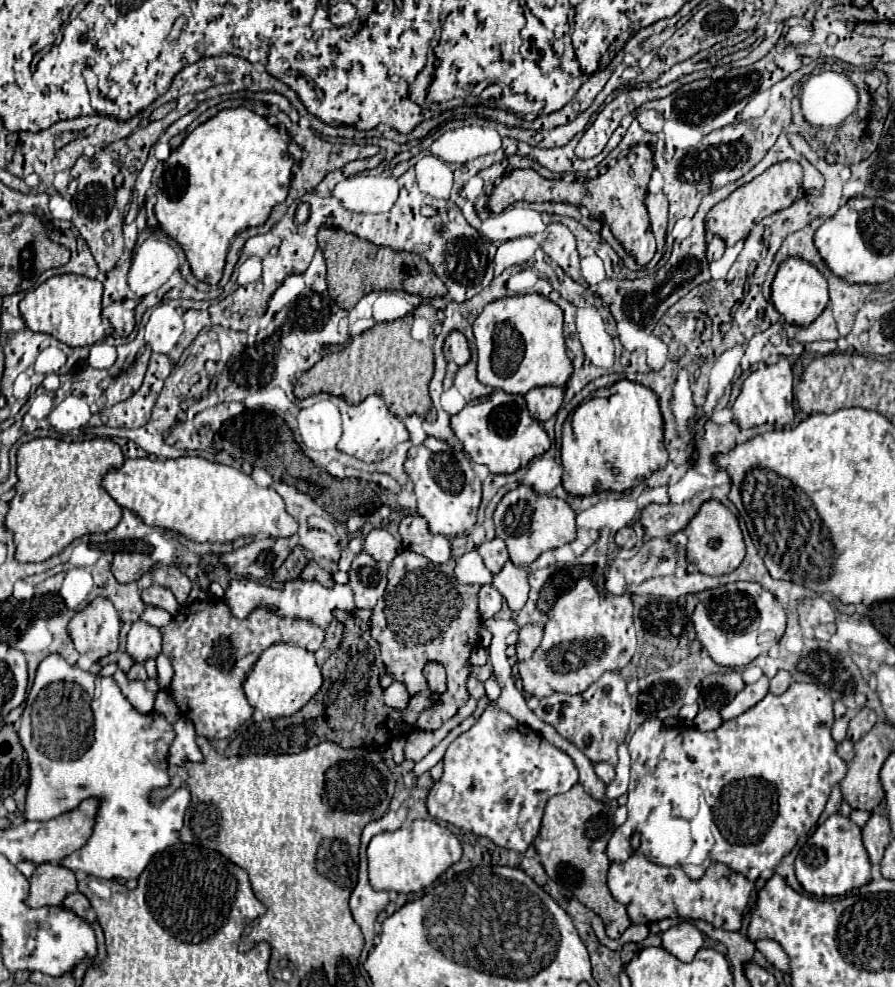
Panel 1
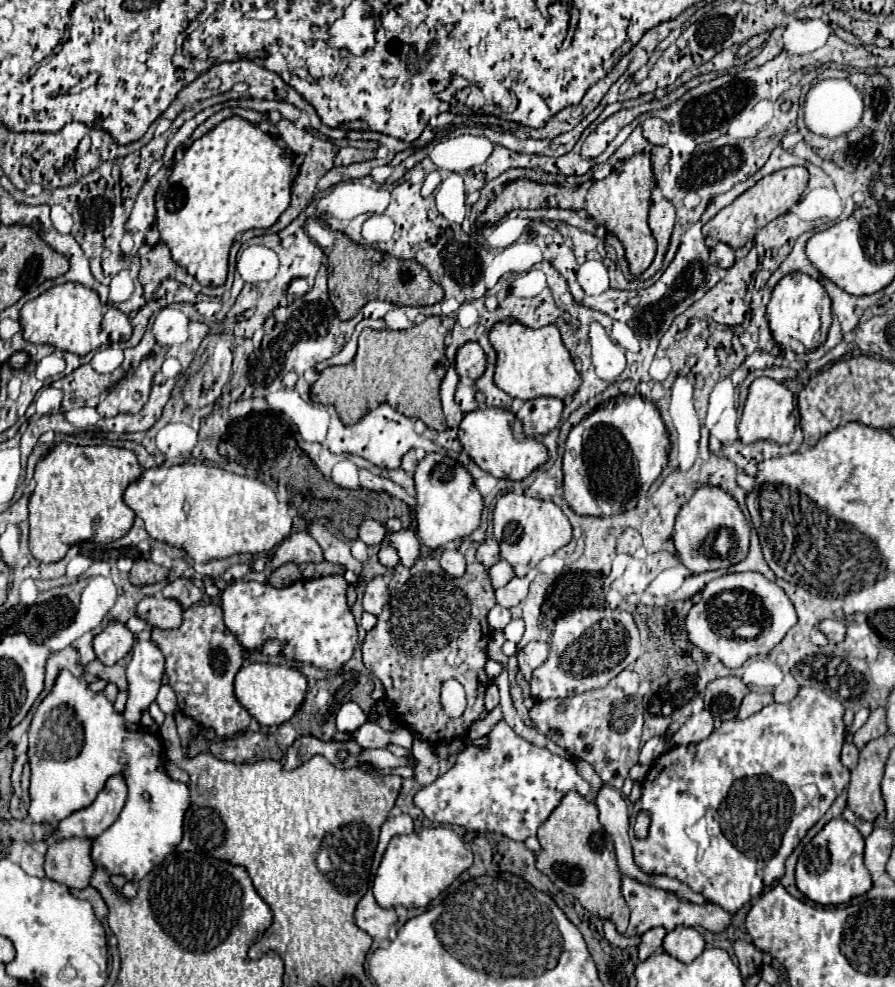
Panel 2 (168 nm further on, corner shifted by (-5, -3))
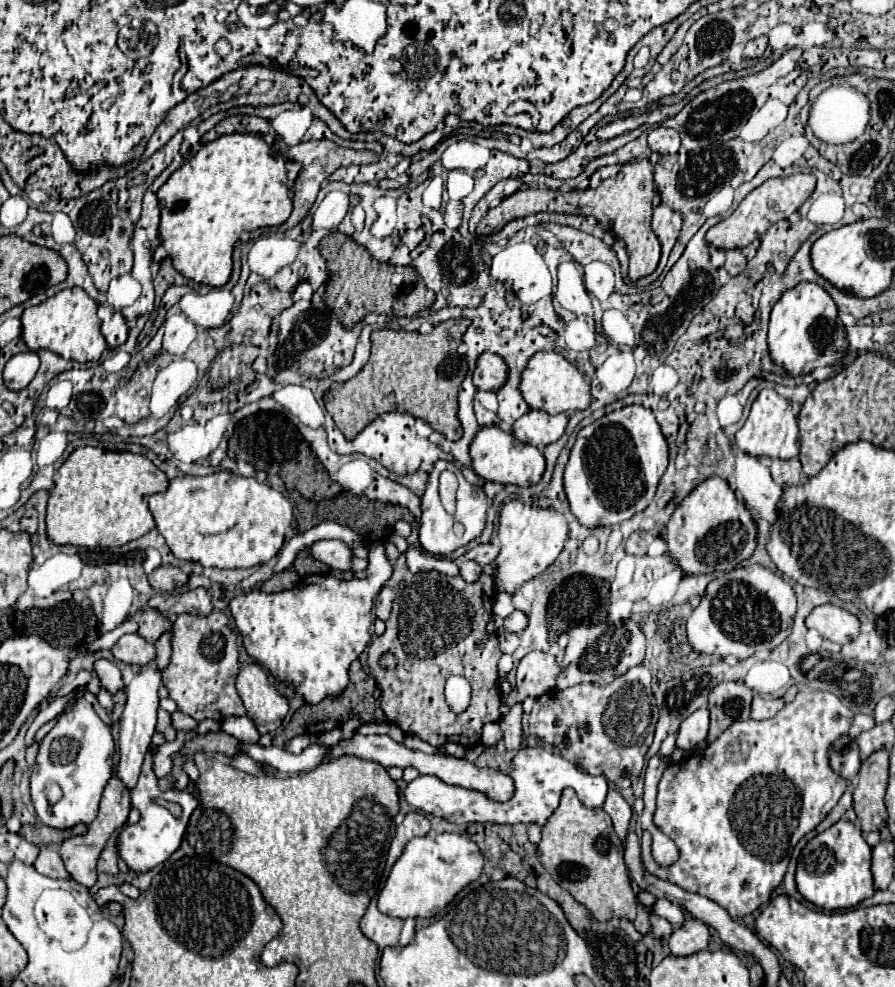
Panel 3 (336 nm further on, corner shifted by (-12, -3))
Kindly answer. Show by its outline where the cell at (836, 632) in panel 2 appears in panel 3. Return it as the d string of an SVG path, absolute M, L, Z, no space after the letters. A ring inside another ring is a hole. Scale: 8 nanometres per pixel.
M833 604L817 606L807 616L805 624L807 628L817 630L823 638L837 642L837 644L847 644L859 634L859 618Z

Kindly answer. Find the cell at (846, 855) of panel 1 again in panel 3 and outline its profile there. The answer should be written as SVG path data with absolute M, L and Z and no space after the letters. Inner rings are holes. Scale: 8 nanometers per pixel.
M841 818L829 830L809 840L797 862L795 882L805 900L825 910L847 910L873 896L875 886L871 876L871 848L861 830L853 822Z

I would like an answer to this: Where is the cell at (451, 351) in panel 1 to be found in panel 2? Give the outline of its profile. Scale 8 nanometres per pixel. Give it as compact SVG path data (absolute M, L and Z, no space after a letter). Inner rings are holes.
M468 342L462 348L458 348L456 354L456 372L460 376L478 380L486 370L486 356L478 342Z

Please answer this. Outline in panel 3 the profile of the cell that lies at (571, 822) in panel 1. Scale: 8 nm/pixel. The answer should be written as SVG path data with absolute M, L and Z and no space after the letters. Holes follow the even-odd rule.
M567 788L559 808L549 816L541 830L539 860L551 878L563 886L577 902L581 902L599 922L611 916L635 920L637 896L633 894L627 868L623 864L623 842L615 834L609 814L603 808L585 808L575 790Z

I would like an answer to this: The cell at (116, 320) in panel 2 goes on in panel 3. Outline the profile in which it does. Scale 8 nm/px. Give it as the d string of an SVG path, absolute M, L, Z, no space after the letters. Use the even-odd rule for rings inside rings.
M115 312L109 322L103 322L101 332L103 332L109 348L119 348L121 344L125 344L127 334L129 334L129 328L127 328L127 324L125 324L123 314L121 314L121 312Z

